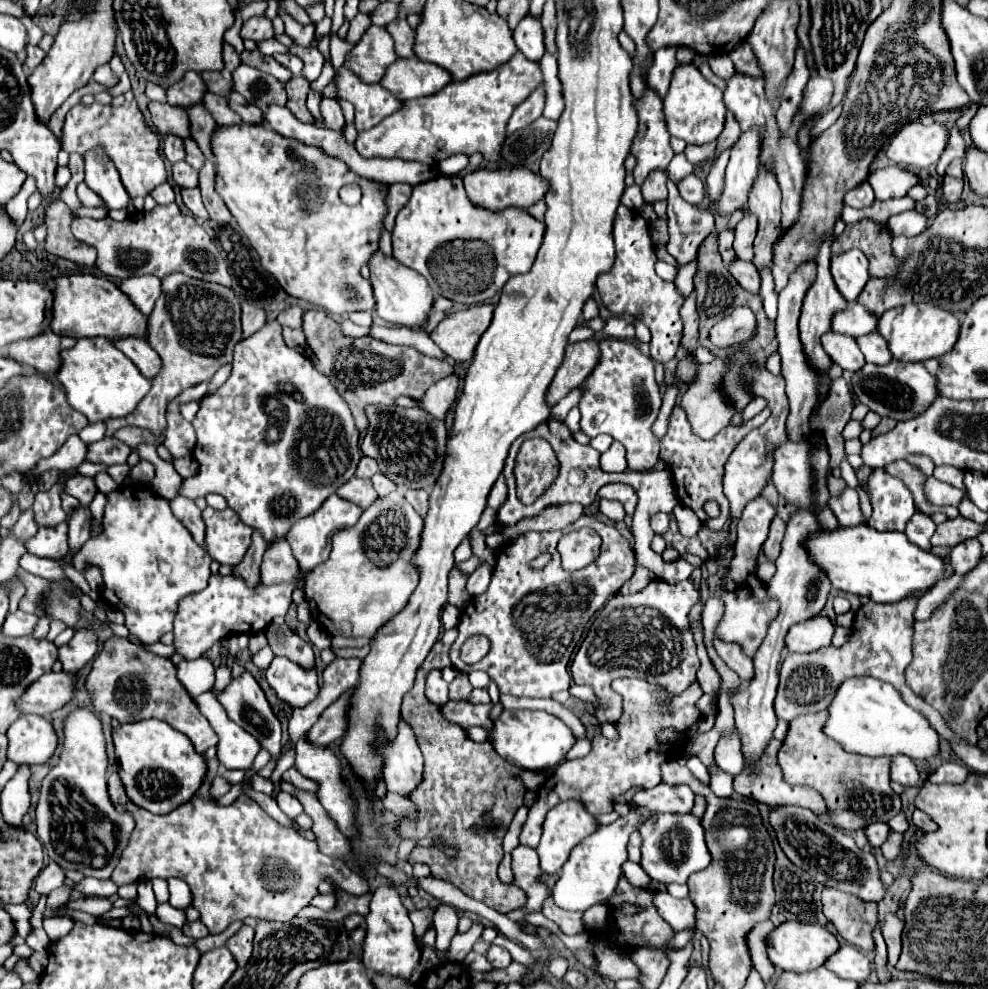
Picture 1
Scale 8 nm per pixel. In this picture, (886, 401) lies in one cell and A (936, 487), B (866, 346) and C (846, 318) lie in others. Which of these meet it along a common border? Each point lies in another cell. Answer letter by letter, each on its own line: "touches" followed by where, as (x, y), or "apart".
A: apart
B: touches (881, 364)
C: apart

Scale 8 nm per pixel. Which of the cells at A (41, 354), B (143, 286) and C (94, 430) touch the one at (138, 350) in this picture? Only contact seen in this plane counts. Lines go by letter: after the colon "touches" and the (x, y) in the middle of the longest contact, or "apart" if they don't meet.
A: apart
B: apart
C: apart

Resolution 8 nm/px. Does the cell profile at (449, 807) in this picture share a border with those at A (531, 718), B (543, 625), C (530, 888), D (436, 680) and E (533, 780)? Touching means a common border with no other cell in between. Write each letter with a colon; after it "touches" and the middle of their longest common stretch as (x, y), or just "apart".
A: touches (496, 752)
B: touches (451, 646)
C: touches (525, 897)
D: touches (425, 692)
E: touches (521, 780)

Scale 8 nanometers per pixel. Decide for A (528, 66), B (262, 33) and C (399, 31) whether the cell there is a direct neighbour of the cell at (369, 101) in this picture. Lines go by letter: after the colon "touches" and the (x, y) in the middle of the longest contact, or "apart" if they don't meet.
A: touches (383, 118)
B: apart
C: apart

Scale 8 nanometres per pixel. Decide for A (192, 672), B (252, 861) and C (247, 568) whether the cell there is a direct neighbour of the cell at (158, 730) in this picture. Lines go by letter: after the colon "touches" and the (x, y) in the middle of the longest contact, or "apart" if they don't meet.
A: apart
B: touches (164, 813)
C: apart

